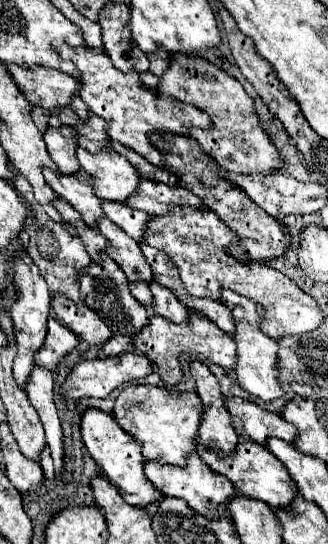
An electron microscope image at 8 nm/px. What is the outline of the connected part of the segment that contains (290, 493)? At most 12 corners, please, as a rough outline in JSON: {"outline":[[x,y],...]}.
{"outline":[[240,438],[228,456],[206,446],[200,458],[238,494],[272,508],[298,488],[264,446]]}

